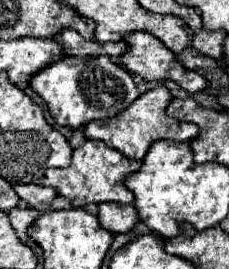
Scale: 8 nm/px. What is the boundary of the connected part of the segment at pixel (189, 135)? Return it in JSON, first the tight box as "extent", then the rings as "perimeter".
{"extent":[84,86,200,160],"perimeter":[[[166,86],[152,88],[152,90],[144,92],[136,102],[132,102],[132,106],[128,106],[118,116],[108,118],[108,120],[88,122],[84,128],[84,134],[86,134],[86,138],[102,140],[106,146],[122,152],[124,156],[128,156],[132,160],[142,160],[146,156],[148,148],[158,140],[190,142],[192,138],[196,138],[196,134],[200,134],[200,128],[196,124],[188,124],[188,122],[180,122],[176,118],[170,118],[166,114],[166,108],[170,102],[172,102],[172,96],[168,94]]]}

